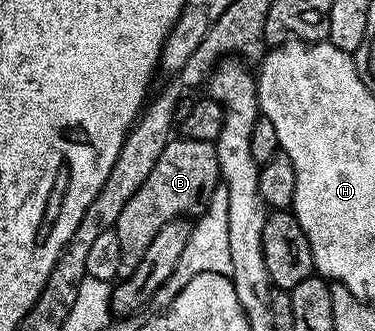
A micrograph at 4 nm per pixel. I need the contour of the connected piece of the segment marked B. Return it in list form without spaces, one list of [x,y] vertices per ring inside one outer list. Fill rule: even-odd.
[[[178,136],[170,139],[167,147],[163,147],[163,155],[147,175],[147,180],[131,199],[127,199],[127,207],[119,215],[116,231],[119,235],[119,271],[118,278],[131,275],[135,267],[139,267],[139,259],[147,252],[151,239],[159,232],[163,223],[178,219],[193,219],[204,213],[213,192],[219,188],[221,168],[217,158],[217,147],[214,142],[200,141],[190,137]]]

